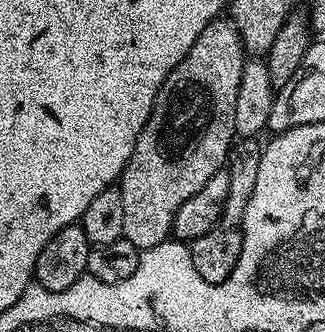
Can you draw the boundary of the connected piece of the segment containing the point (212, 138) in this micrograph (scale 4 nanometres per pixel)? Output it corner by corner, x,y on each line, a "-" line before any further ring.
228,19
210,21
195,39
191,51
167,75
159,87
151,115
135,143
135,151
121,172
119,188
123,195
123,231
137,249
150,249
163,243
172,234
173,216
201,190
203,183
215,175
215,171
226,168
229,151
235,144
235,99
241,72
247,54
239,31

